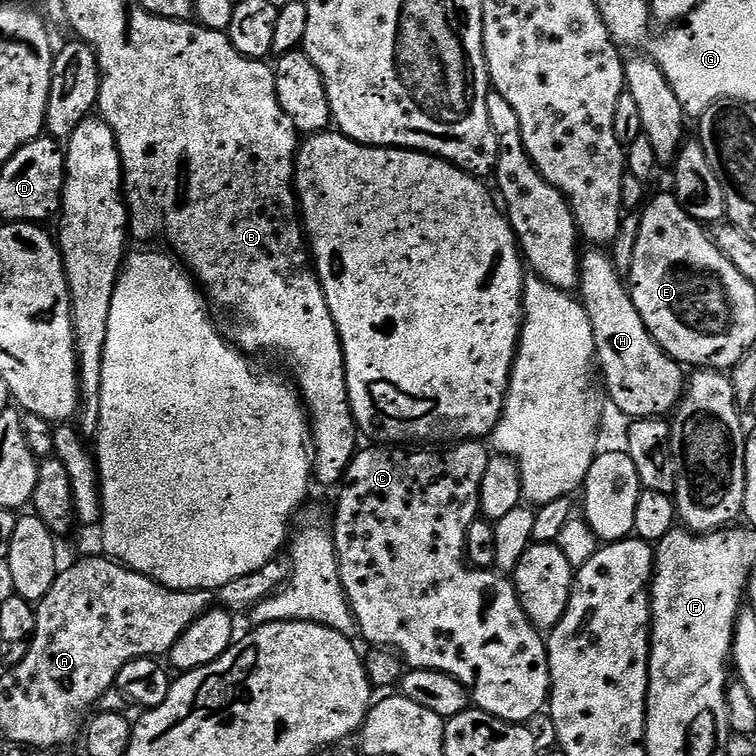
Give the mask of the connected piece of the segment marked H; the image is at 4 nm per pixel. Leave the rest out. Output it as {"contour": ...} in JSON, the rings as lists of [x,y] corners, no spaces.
{"contour":[[[588,250],[580,258],[580,282],[578,285],[578,299],[583,304],[586,314],[590,318],[590,326],[594,330],[594,346],[596,347],[595,363],[598,372],[604,375],[608,383],[608,392],[616,403],[620,412],[625,412],[628,418],[647,420],[649,418],[664,418],[680,403],[686,391],[686,372],[676,361],[671,360],[660,349],[658,342],[646,330],[646,322],[642,322],[642,314],[632,301],[629,285],[620,277],[616,264],[607,256],[604,250]]]}

